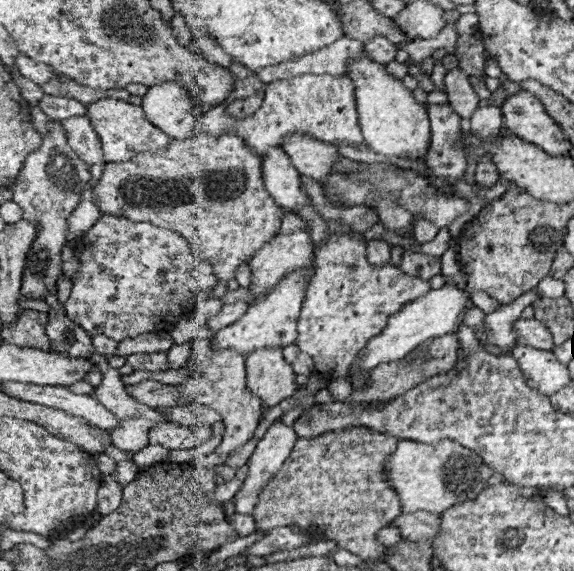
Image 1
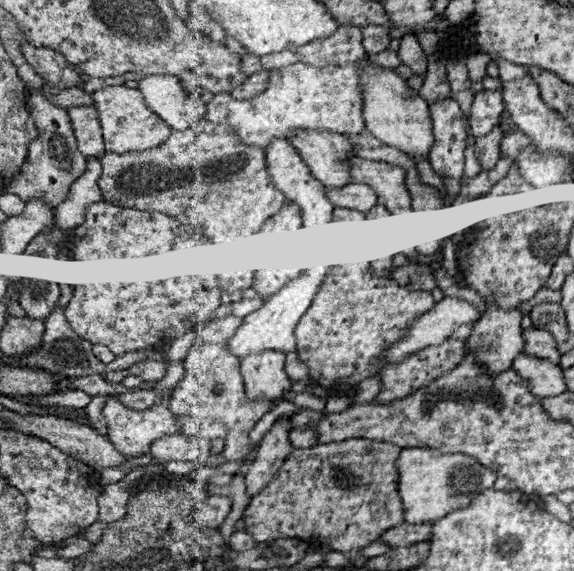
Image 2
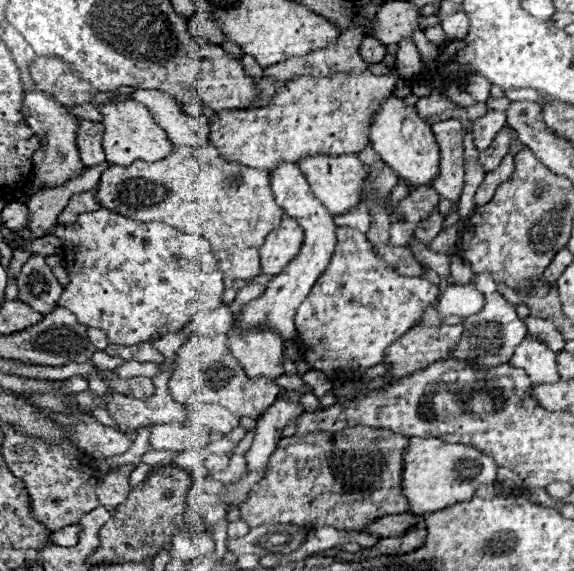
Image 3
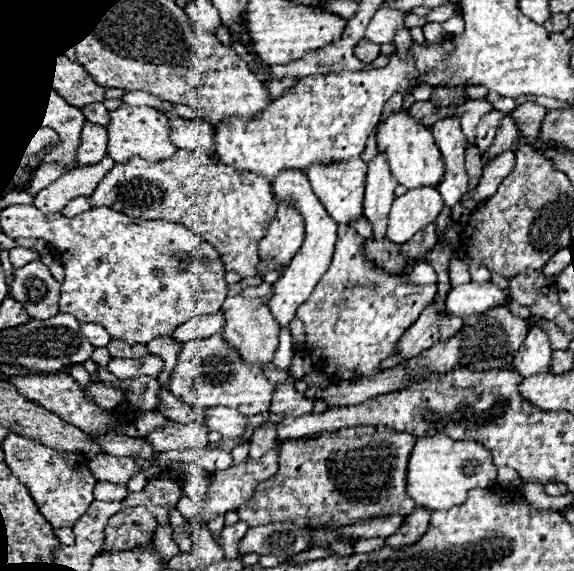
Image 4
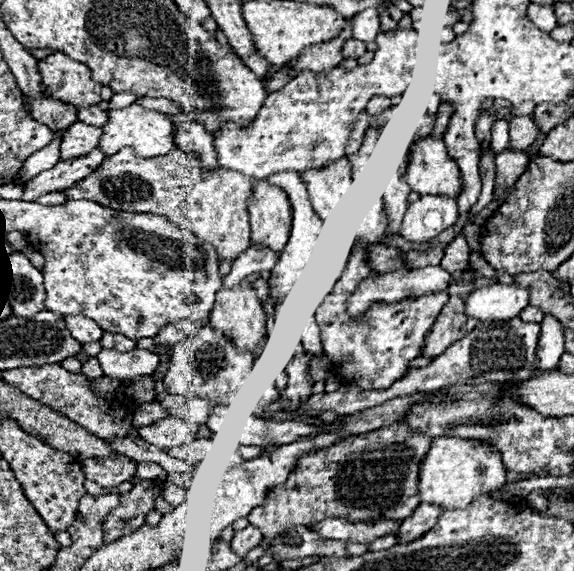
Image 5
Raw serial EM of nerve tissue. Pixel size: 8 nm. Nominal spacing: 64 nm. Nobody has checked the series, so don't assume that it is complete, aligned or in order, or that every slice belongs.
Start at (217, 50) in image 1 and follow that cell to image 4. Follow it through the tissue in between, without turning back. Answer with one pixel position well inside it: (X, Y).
(204, 18)

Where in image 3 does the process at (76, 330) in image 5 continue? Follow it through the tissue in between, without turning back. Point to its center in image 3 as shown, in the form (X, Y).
(99, 339)

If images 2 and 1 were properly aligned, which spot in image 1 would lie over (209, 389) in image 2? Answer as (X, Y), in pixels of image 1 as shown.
(208, 379)

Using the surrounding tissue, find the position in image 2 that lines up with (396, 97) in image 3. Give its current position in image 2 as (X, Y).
(395, 84)

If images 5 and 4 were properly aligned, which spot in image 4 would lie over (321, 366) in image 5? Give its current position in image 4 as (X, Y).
(307, 360)

